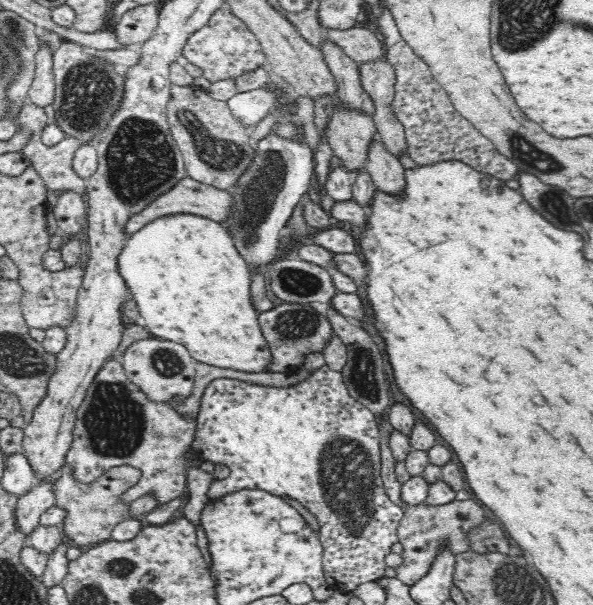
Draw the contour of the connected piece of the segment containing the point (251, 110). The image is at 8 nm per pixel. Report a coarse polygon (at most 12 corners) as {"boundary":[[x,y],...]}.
{"boundary":[[262,86],[237,92],[227,105],[247,128],[260,122],[278,93]]}

